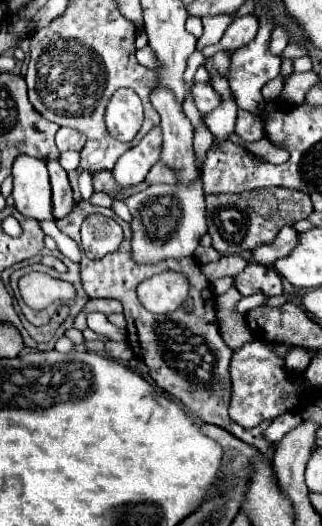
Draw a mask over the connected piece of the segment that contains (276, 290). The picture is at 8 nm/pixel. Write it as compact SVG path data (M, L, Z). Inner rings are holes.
M249 262L247 268L235 276L235 286L241 292L241 296L253 296L253 294L267 294L267 296L281 296L281 276L263 264Z

